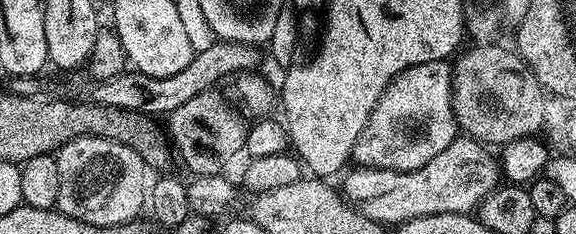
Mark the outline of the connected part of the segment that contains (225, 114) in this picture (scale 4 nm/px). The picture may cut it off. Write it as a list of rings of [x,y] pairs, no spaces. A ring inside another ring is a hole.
[[[217,89],[200,92],[200,96],[192,96],[188,104],[180,104],[176,112],[168,116],[170,130],[168,126],[168,138],[172,143],[172,150],[175,155],[182,157],[182,162],[191,170],[191,175],[201,176],[203,174],[216,174],[225,171],[225,166],[233,160],[237,154],[243,153],[246,145],[246,132],[248,129],[247,119],[244,117],[237,105],[231,104],[222,94],[218,94]]]

